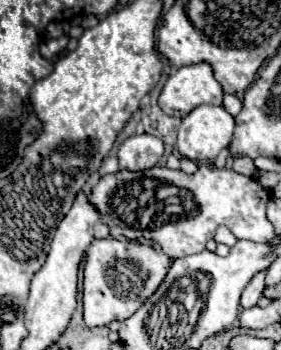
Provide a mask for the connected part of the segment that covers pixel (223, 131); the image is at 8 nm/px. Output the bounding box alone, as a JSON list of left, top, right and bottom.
[177,105,235,163]

